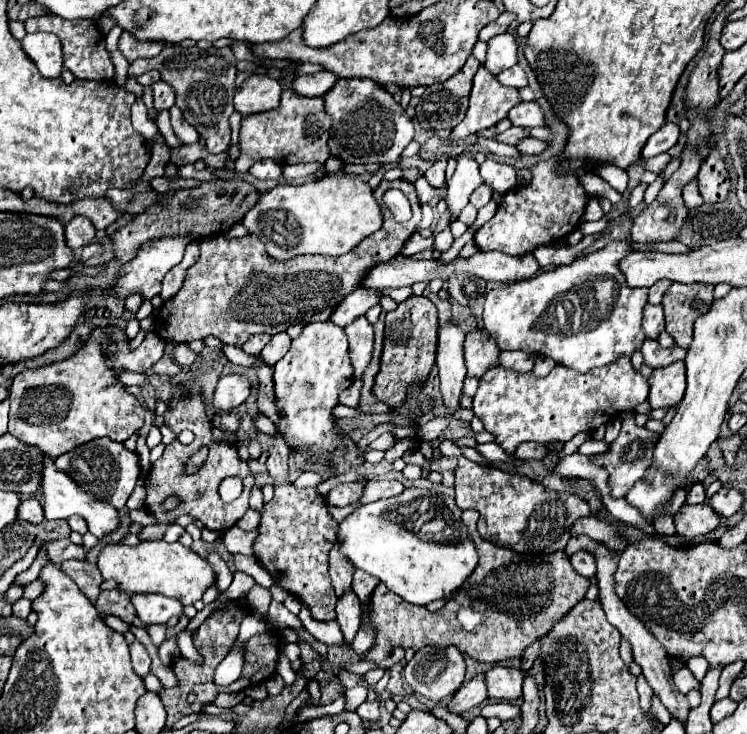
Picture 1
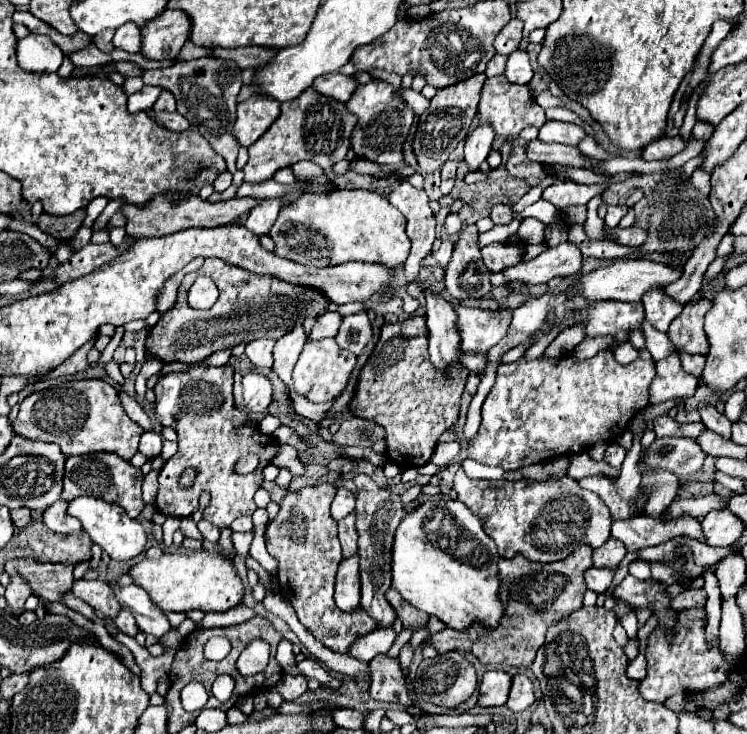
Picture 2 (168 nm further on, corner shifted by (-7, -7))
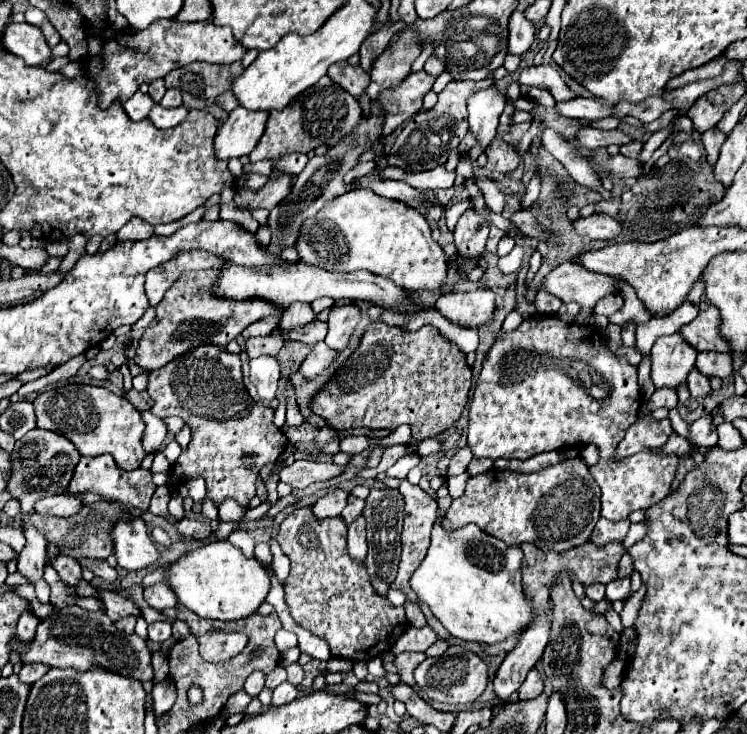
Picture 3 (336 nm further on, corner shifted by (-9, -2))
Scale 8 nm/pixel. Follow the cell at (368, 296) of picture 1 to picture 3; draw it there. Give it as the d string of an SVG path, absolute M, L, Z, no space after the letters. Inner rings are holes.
M314 319L312 323L308 323L306 327L302 327L302 329L294 329L294 331L290 331L290 333L284 333L282 331L282 337L288 341L302 341L302 343L306 343L306 345L314 345L314 343L318 343L318 341L324 341L324 337L326 337L326 331L328 331L328 325L324 323L324 321L320 321L320 319Z

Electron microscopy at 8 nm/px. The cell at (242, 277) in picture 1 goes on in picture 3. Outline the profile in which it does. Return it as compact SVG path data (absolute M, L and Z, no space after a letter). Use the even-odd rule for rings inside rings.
M200 269L180 275L176 283L166 291L164 299L156 305L156 323L150 325L136 349L136 365L146 371L160 369L176 355L182 355L190 349L200 347L202 343L226 347L234 337L238 337L248 325L262 321L266 317L282 317L284 307L272 307L272 303L264 303L264 299L216 299L216 295L208 295L212 291L212 283L216 283L216 275L220 269Z

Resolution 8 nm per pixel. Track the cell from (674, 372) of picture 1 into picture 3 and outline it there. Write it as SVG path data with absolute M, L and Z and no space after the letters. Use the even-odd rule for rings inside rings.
M678 333L660 337L650 353L654 385L678 389L682 383L686 383L688 373L694 369L696 355L698 351L680 339Z

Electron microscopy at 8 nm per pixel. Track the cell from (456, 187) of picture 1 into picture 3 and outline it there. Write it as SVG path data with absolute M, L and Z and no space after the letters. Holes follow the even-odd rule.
M494 85L474 93L468 99L470 133L482 147L490 145L492 139L496 137L496 127L502 109L504 109L504 95L500 95Z

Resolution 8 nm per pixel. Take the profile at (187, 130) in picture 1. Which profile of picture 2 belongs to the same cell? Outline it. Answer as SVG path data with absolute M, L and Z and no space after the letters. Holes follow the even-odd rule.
M152 112L152 118L166 130L172 132L184 132L186 128L190 128L190 122L178 114L178 112Z

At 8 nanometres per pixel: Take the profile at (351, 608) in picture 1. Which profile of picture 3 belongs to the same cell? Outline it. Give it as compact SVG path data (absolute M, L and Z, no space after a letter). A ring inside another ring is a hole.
M364 517L356 519L350 527L348 527L348 555L356 561L364 561L366 557L366 521Z

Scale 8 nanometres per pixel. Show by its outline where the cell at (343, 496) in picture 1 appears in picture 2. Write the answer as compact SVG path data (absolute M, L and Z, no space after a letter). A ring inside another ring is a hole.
M338 488L332 502L332 518L338 522L354 510L354 494L346 488Z

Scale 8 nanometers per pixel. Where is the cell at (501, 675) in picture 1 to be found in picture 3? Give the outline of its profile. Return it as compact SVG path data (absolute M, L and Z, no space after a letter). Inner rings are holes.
M532 669L532 671L528 673L528 677L526 677L526 681L522 683L522 687L518 689L518 697L520 697L522 701L526 701L526 699L536 699L536 697L542 693L542 687L544 687L544 683L542 683L540 673L538 673L536 669Z

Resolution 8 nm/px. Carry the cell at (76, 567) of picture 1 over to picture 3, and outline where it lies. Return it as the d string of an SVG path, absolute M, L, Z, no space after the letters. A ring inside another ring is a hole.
M98 587L96 593L98 593L98 599L100 599L100 601L104 603L104 607L106 607L106 615L108 615L112 621L118 621L118 619L122 619L122 617L126 617L126 615L138 615L136 605L134 605L130 599L122 597L118 591L110 591L110 589Z

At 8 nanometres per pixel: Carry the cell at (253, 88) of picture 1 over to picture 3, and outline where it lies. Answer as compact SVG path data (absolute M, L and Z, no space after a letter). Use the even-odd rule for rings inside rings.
M236 107L230 111L228 121L218 129L214 147L218 159L232 159L250 155L262 137L268 121L268 111L244 111L244 107Z

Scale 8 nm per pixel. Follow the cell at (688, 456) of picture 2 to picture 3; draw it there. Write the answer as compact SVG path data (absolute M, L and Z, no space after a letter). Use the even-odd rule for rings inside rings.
M704 415L704 417L700 417L698 421L694 421L694 423L690 425L690 435L688 435L688 439L694 441L698 447L714 447L716 441L718 441L716 431L714 431L714 427L710 425L710 421L712 421L712 417Z

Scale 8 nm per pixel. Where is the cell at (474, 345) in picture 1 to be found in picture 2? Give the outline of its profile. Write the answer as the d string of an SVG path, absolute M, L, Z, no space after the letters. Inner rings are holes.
M456 306L456 328L460 332L460 342L464 352L482 352L486 354L490 346L498 344L508 330L510 310L490 312L472 306Z

